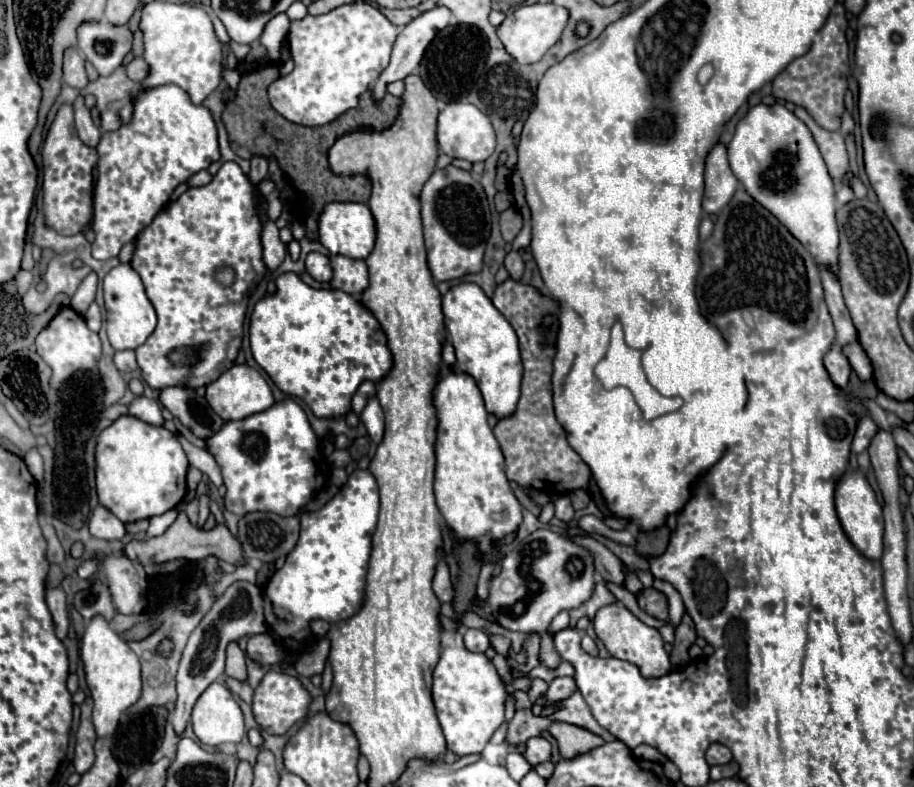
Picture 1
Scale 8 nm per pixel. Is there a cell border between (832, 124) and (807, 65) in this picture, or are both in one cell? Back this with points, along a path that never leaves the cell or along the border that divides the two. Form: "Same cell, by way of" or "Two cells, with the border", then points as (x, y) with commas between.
Same cell, by way of (831, 87)

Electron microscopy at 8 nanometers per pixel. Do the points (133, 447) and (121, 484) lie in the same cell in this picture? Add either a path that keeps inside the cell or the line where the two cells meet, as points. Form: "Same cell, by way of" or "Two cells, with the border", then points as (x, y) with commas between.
Same cell, by way of (134, 468)

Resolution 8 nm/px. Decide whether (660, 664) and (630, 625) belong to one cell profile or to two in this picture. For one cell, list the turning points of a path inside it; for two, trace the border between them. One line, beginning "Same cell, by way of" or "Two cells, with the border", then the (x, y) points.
Same cell, by way of (637, 648)

